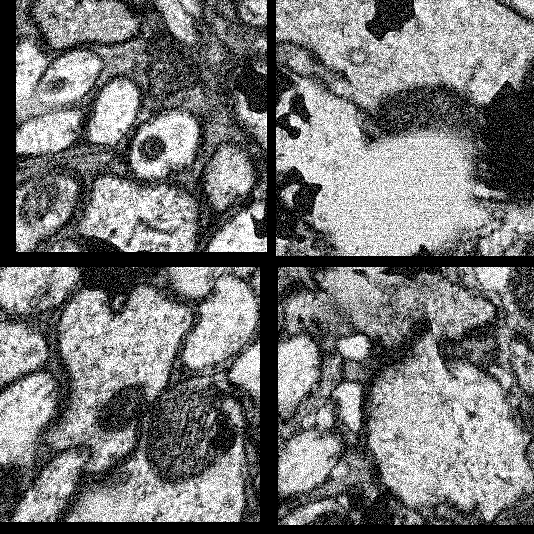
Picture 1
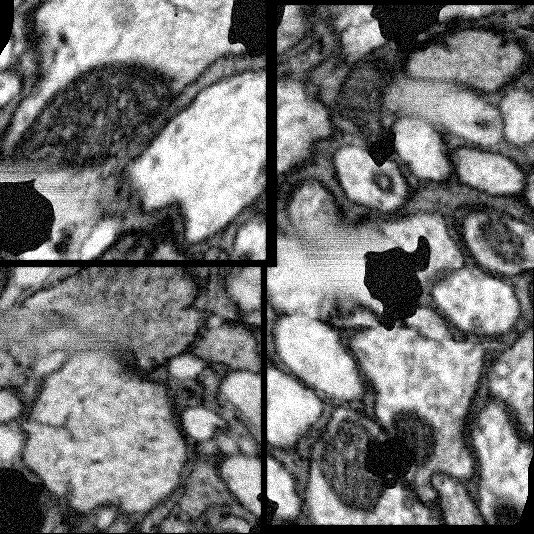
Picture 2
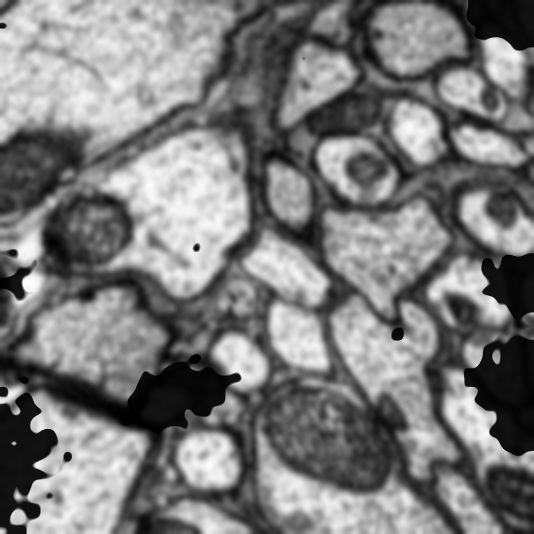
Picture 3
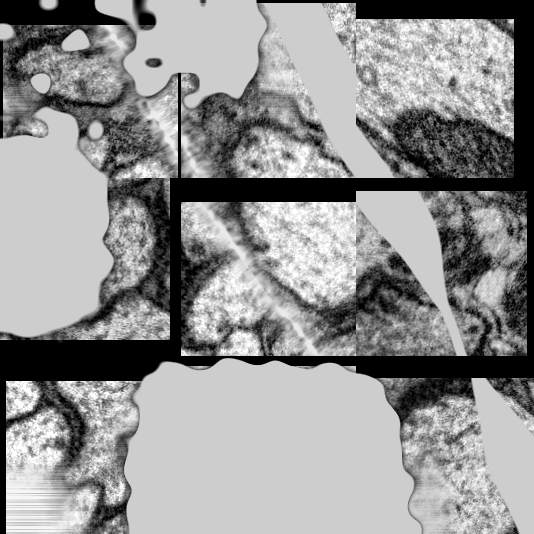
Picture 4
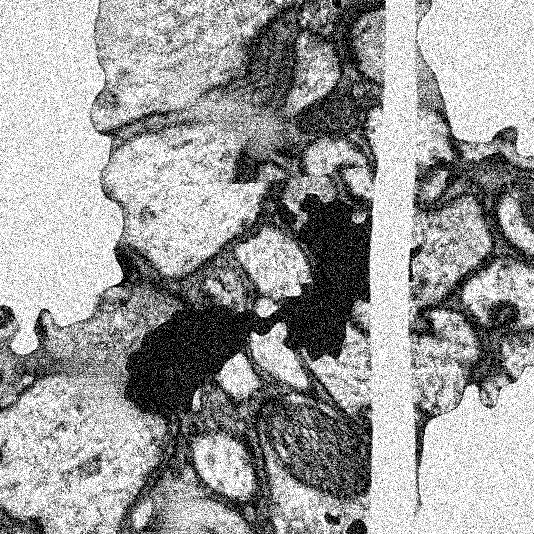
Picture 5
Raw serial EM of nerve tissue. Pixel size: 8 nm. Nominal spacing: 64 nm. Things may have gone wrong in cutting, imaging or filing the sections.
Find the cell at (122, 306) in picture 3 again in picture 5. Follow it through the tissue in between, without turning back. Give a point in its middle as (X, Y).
(127, 328)

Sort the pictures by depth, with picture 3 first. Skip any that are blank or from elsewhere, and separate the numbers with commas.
3, 5, 4, 1, 2

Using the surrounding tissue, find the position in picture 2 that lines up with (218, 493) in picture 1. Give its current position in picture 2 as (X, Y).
(327, 518)

